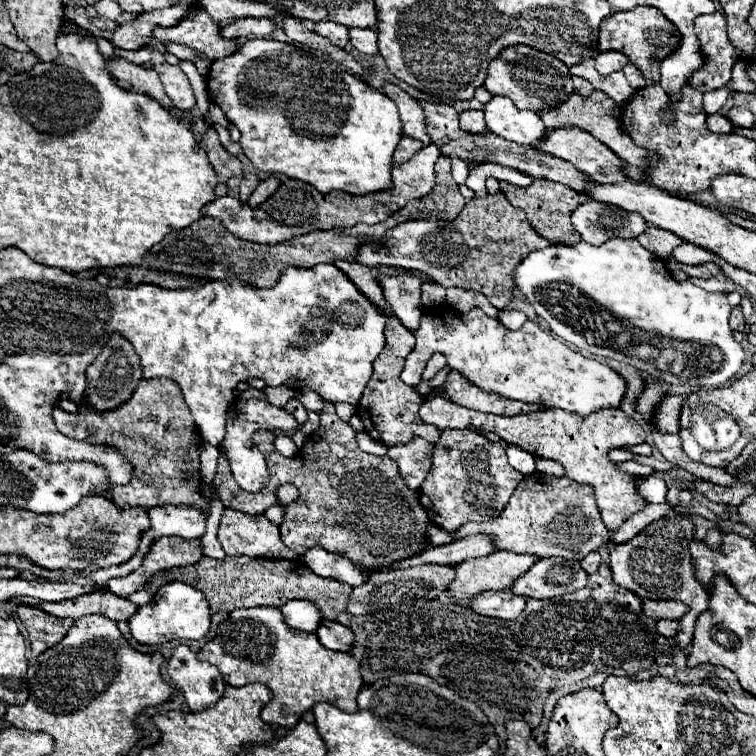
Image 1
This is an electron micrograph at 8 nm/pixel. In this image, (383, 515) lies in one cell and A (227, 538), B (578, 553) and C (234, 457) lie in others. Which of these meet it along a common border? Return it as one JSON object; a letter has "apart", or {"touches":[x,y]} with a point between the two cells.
{"A":{"touches":[285,544]},"B":{"touches":[427,535]},"C":{"touches":[263,455]}}

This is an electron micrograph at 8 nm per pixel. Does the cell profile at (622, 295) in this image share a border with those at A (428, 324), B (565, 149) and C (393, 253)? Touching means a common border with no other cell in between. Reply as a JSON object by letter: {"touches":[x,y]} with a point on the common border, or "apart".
{"A":{"touches":[562,340]},"B":"apart","C":{"touches":[522,259]}}

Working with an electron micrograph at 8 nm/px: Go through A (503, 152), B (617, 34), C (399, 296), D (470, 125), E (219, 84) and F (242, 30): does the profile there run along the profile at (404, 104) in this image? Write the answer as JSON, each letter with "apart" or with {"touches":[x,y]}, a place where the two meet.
{"A":{"touches":[425,121]},"B":"apart","C":"apart","D":"apart","E":{"touches":[397,109]},"F":"apart"}

